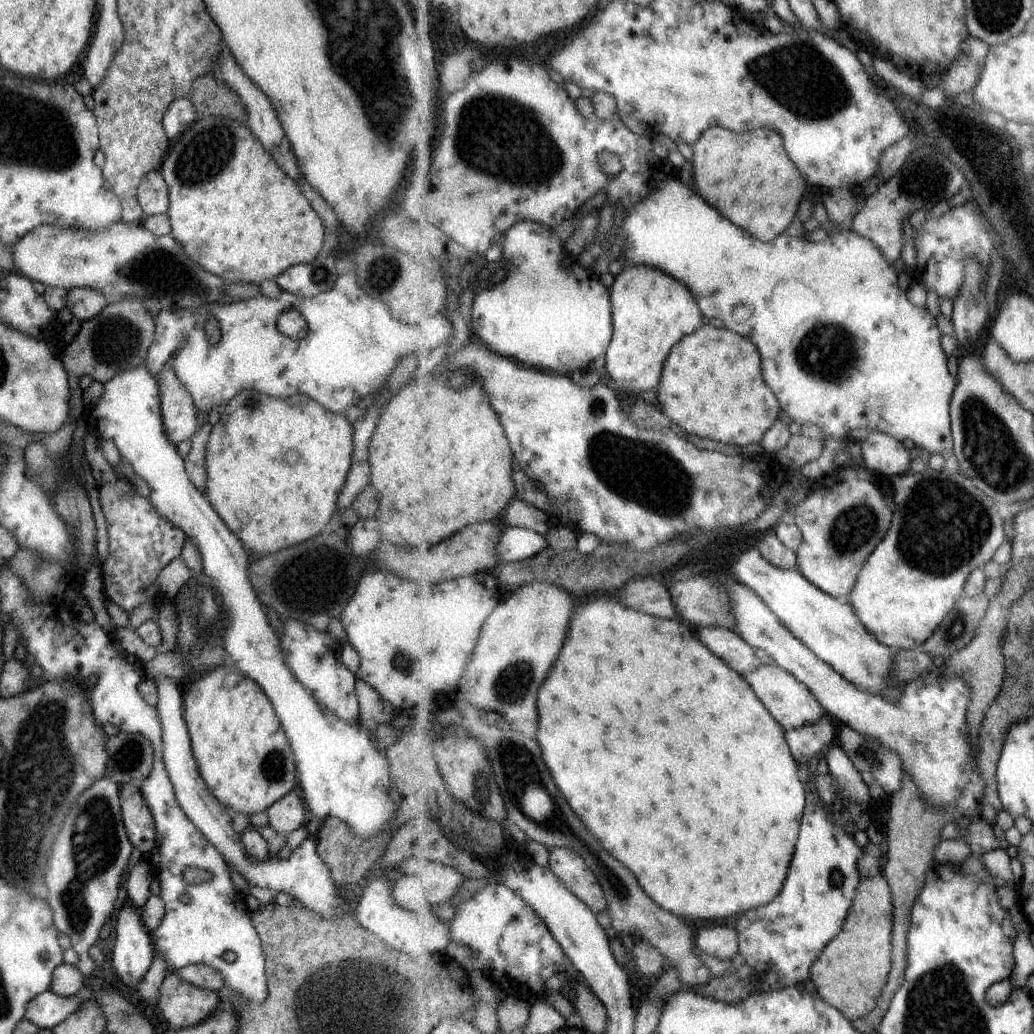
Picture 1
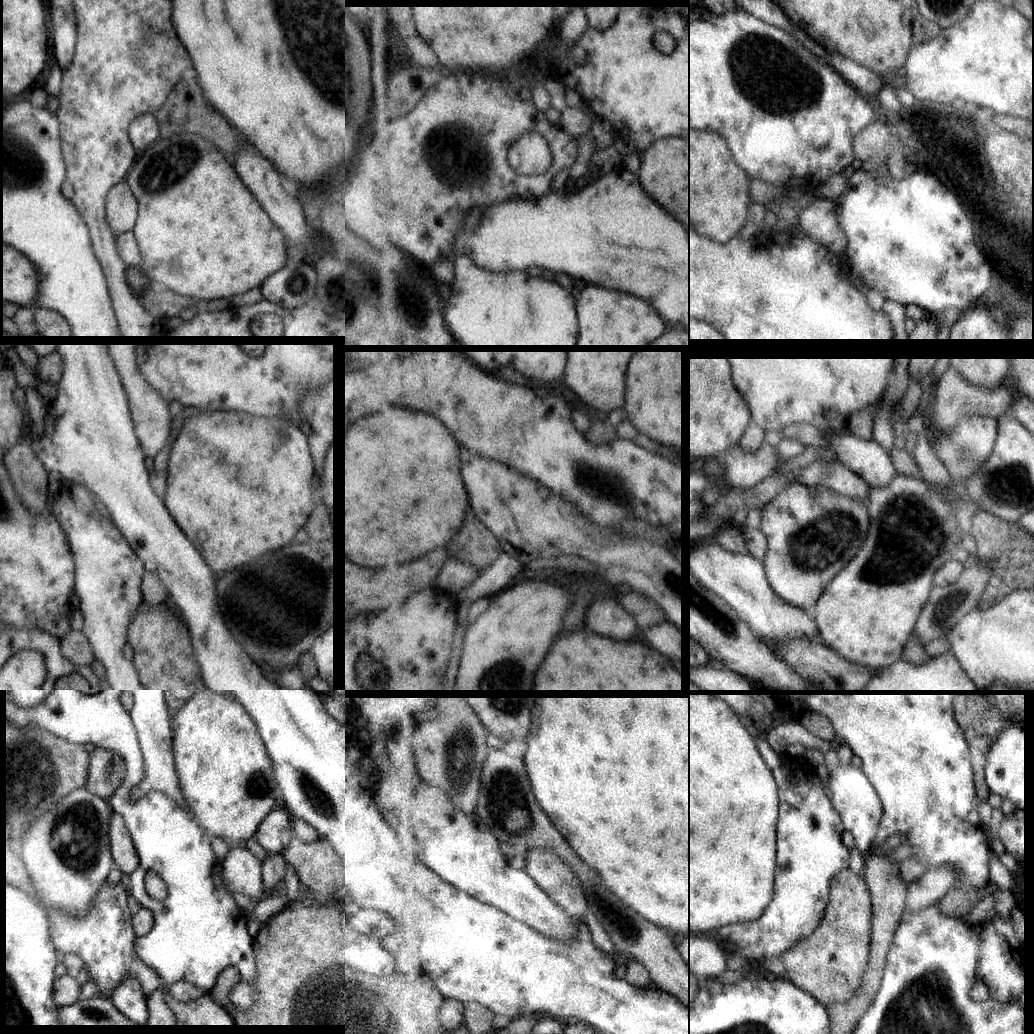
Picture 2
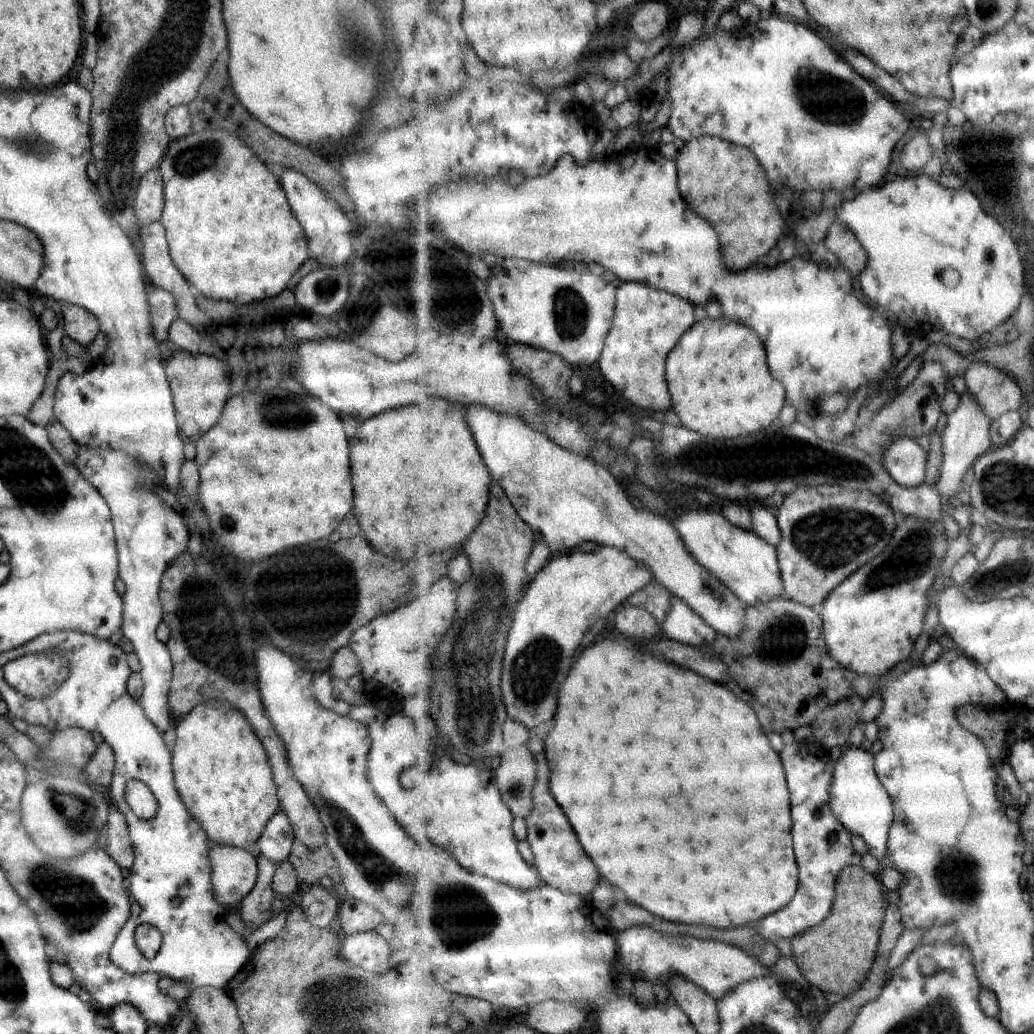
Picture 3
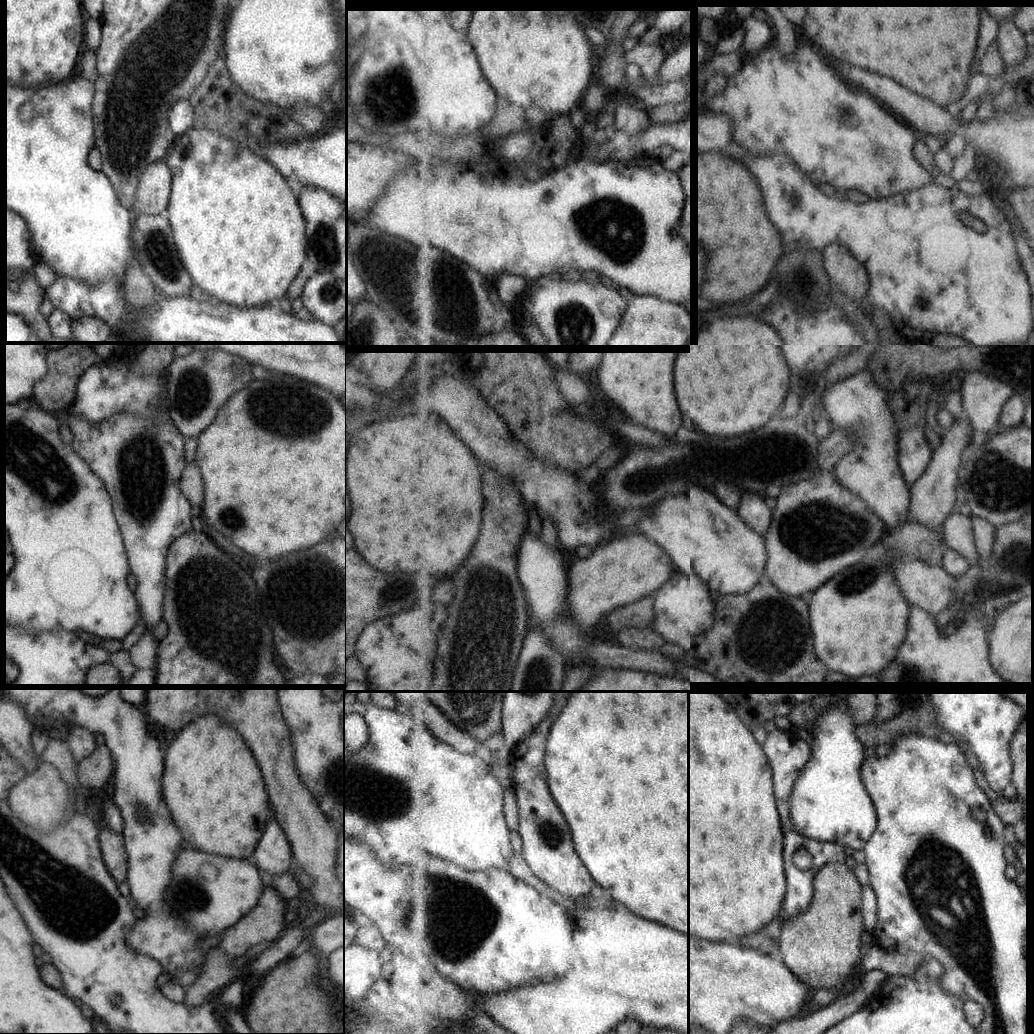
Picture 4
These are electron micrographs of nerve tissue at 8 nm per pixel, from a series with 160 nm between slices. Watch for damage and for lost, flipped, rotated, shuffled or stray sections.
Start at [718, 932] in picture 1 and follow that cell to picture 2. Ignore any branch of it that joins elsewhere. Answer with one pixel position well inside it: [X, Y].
[706, 959]

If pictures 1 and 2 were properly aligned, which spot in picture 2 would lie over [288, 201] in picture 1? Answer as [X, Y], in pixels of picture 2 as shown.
[256, 207]

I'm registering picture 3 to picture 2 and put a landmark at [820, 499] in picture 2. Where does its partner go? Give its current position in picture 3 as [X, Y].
[845, 491]

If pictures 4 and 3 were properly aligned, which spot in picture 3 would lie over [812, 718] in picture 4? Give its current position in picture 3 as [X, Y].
[820, 714]

